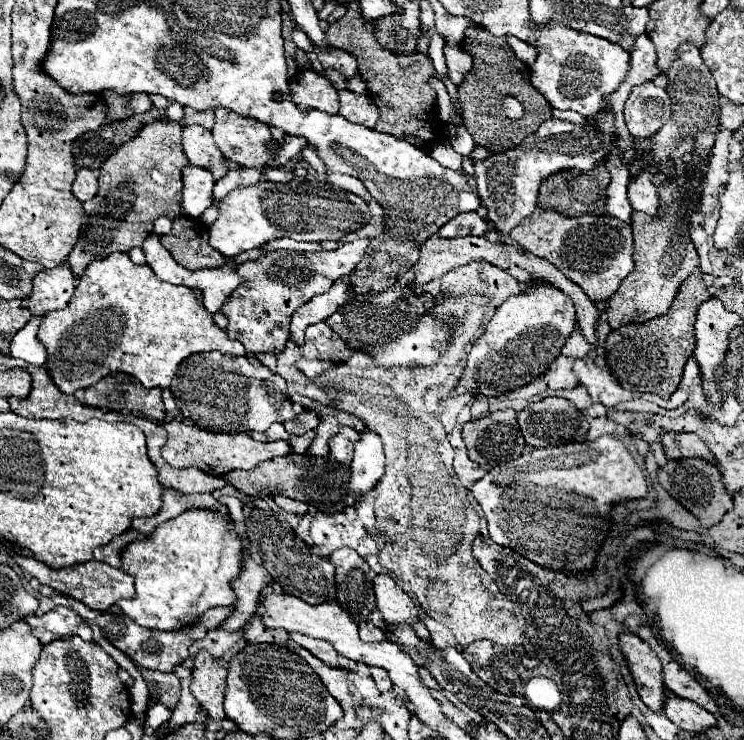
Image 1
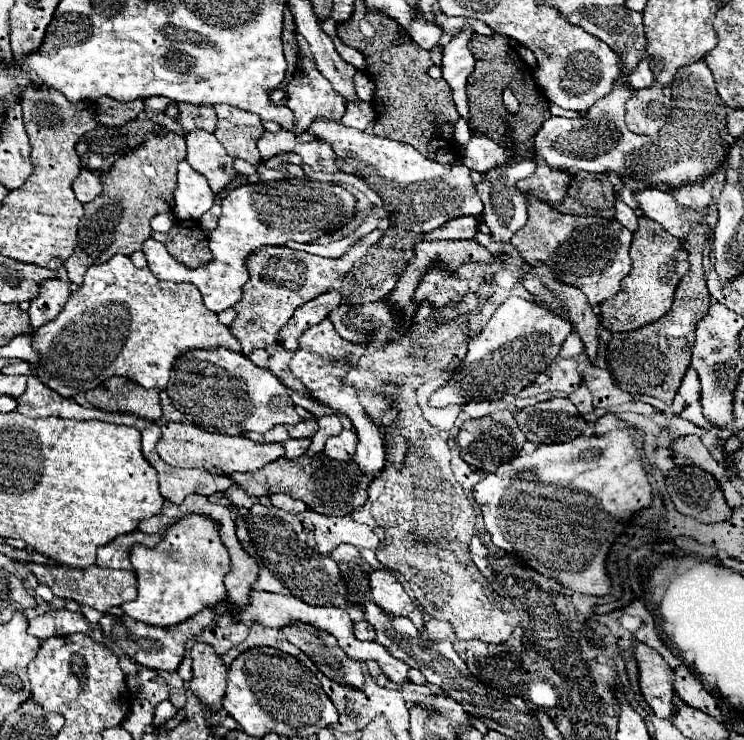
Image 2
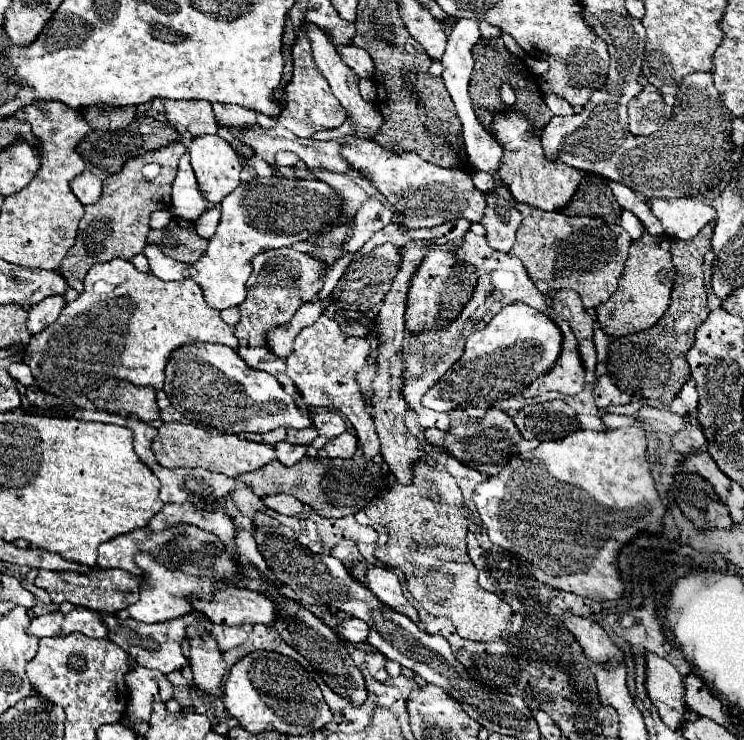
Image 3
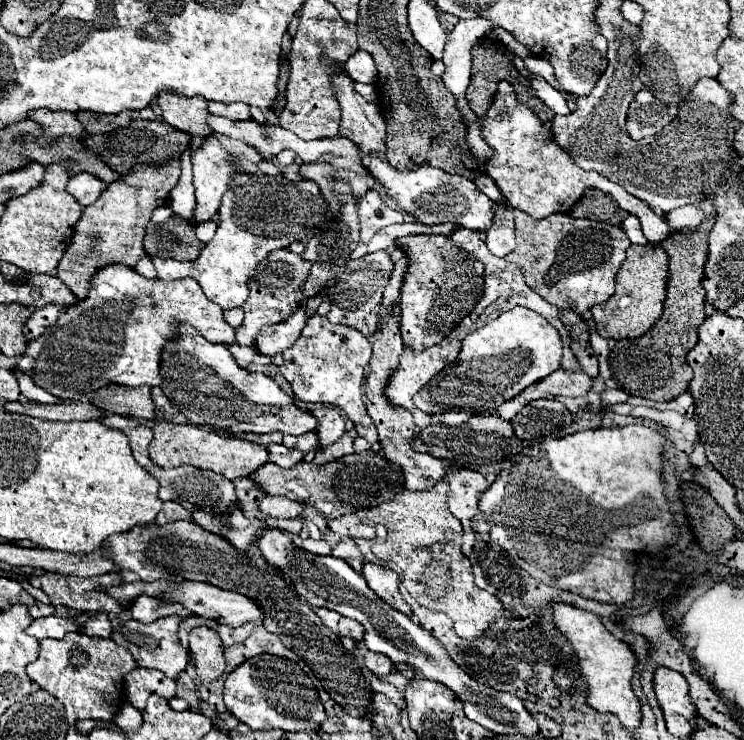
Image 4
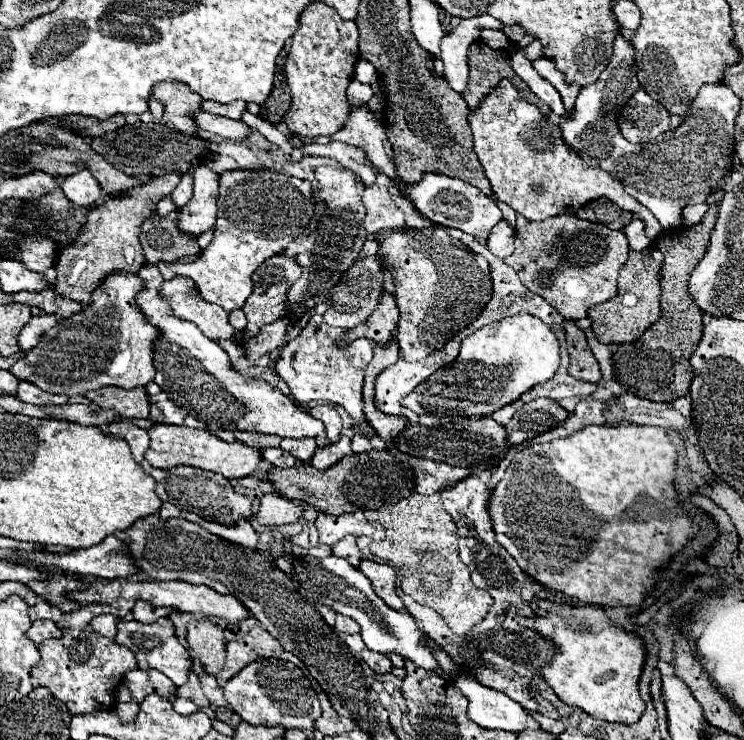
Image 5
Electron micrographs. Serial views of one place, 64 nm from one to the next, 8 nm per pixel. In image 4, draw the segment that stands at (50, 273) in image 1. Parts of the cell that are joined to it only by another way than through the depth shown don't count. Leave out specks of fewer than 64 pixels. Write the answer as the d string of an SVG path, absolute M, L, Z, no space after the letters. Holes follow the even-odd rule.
M46 304L44 308L36 308L28 318L28 322L24 324L24 334L28 336L28 340L32 340L34 336L40 336L48 326L52 326L58 320L60 312L62 312L62 306L58 304Z

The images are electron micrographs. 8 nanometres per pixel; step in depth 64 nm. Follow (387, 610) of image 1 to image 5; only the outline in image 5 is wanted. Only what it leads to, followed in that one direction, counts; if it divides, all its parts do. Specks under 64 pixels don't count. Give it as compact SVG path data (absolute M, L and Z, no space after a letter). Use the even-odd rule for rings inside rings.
M362 560L360 564L360 572L372 582L374 592L394 610L404 610L404 602L400 600L400 596L396 594L396 570L386 566L386 564L378 564L374 560Z

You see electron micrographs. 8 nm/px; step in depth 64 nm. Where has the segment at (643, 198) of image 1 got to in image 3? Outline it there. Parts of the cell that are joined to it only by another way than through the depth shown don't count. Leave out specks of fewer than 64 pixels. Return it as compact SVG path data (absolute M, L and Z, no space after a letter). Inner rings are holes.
M654 198L646 202L650 212L662 222L664 232L670 238L688 240L700 232L700 228L716 218L712 206L702 204L694 198Z

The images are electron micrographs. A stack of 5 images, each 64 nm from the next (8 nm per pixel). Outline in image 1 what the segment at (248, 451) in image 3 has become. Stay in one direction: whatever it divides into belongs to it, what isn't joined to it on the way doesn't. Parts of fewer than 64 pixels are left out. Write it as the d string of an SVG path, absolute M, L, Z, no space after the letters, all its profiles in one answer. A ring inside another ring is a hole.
M166 422L164 424L168 432L168 442L162 448L162 456L168 464L174 468L202 468L202 472L208 472L212 476L222 476L230 470L252 470L258 462L270 460L276 456L288 456L292 452L292 446L284 440L278 442L256 442L252 436L244 432L230 432L230 434L220 434L220 432L208 432L198 426L188 426L184 422Z

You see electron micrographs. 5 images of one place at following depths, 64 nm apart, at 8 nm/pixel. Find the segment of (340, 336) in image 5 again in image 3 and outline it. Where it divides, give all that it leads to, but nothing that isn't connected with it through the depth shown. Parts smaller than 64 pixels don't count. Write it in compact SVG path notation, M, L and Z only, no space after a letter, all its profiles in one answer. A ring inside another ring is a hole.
M320 316L320 320L304 328L300 336L294 340L294 352L286 358L286 372L298 386L306 406L336 408L340 414L346 416L358 432L356 436L362 448L362 458L366 462L378 464L382 462L378 434L374 428L372 414L364 404L358 382L354 378L354 374L362 368L368 352L370 352L370 344L366 338L344 336L334 320L330 320L328 316Z

